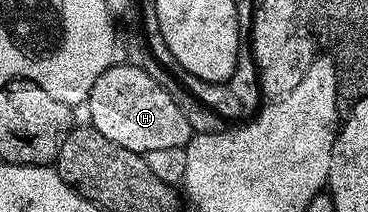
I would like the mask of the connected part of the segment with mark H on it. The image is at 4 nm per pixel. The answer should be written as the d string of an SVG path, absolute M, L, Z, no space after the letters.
M116 64L101 72L87 97L86 110L91 117L89 125L101 132L105 140L113 140L113 144L121 144L121 148L144 156L157 148L184 148L193 137L189 120L185 120L181 108L173 104L169 92L138 64Z

